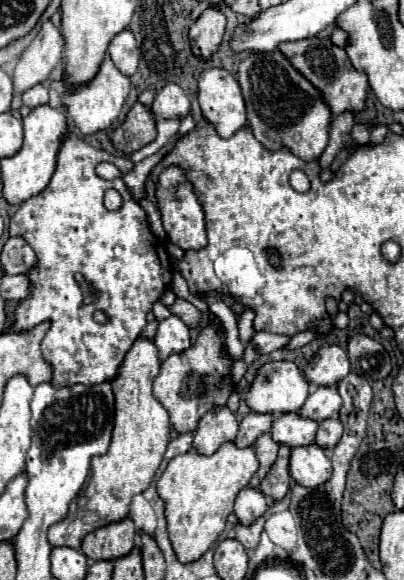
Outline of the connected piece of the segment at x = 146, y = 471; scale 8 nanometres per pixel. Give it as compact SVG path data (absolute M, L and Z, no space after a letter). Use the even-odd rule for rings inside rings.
M136 339L132 349L128 349L124 361L120 363L120 373L112 381L112 391L116 397L116 419L112 431L112 443L108 453L94 457L90 463L90 477L86 479L78 499L76 513L68 513L62 521L48 529L48 543L52 547L72 547L80 549L86 533L116 523L128 517L128 507L134 495L148 489L154 473L164 457L166 445L170 441L170 419L162 403L152 395L152 381L160 371L158 349L150 339ZM94 515L96 521L84 519Z

